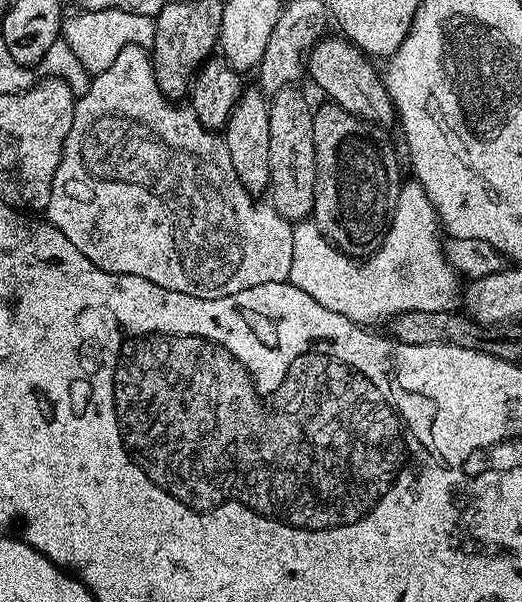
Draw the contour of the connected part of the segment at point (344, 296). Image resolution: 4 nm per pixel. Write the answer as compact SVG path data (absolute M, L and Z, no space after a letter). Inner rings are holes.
M416 181L402 182L401 192L397 198L397 208L393 214L393 220L389 223L389 232L386 233L385 239L381 243L381 247L374 255L362 258L358 261L354 256L344 255L339 248L333 246L326 239L325 234L320 231L316 223L312 221L298 222L293 227L293 244L291 245L291 269L289 270L288 282L294 283L299 289L303 289L303 293L307 293L307 297L315 297L315 301L319 301L319 305L323 305L323 309L331 309L331 313L339 313L343 317L347 317L353 323L362 325L377 325L373 323L381 323L392 320L395 315L403 313L411 313L412 311L422 311L423 313L435 313L436 311L448 311L454 306L453 302L458 302L459 287L457 291L457 281L459 281L458 271L447 261L445 256L445 245L443 242L443 228L440 219L437 217L437 210L431 205L431 201L427 197L427 193Z

